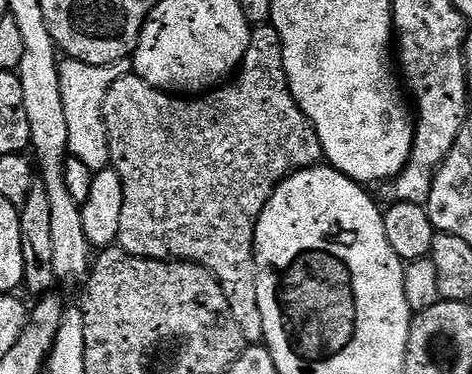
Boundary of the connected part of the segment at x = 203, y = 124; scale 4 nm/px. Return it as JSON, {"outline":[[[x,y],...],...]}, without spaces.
{"outline":[[[273,24],[253,26],[250,30],[250,46],[244,55],[236,76],[229,83],[205,94],[187,99],[182,95],[171,95],[161,89],[153,89],[144,79],[137,75],[121,77],[108,87],[108,95],[104,99],[104,123],[108,131],[108,147],[110,148],[110,165],[120,175],[124,187],[124,211],[120,211],[120,231],[117,244],[133,257],[156,259],[157,261],[191,261],[202,265],[222,284],[224,295],[228,299],[228,307],[232,311],[232,319],[236,319],[236,327],[240,327],[240,335],[248,343],[258,343],[264,338],[264,319],[260,319],[260,302],[256,300],[256,263],[254,262],[254,236],[256,223],[268,203],[272,199],[274,189],[285,177],[295,169],[310,169],[323,160],[322,144],[314,130],[314,124],[304,115],[304,111],[296,103],[290,90],[290,84],[284,71],[284,55],[282,40]]]}

